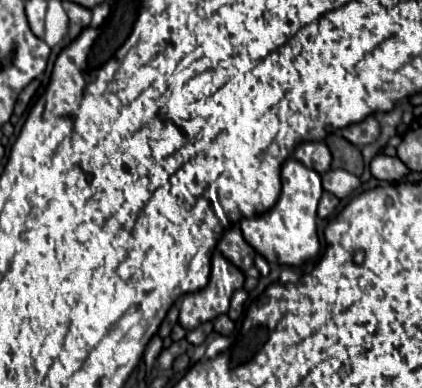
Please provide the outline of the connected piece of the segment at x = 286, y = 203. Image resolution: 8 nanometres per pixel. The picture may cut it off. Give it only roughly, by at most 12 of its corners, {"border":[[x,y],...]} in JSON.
{"border":[[296,158],[278,202],[240,222],[272,262],[300,266],[320,250],[322,182]]}

